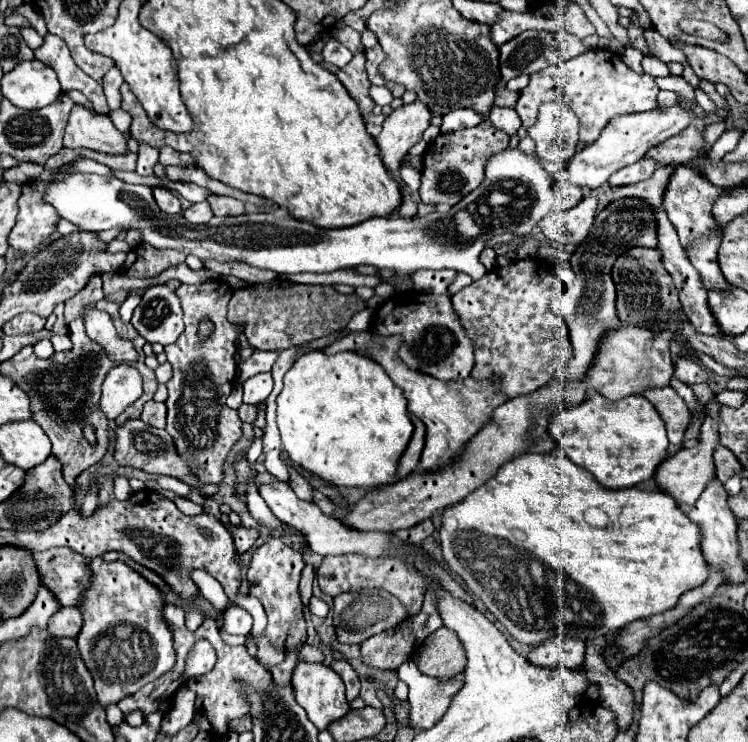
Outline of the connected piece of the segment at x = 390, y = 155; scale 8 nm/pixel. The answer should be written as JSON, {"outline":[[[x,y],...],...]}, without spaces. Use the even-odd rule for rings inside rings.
{"outline":[[[419,100],[403,104],[385,118],[383,130],[375,138],[375,142],[389,172],[399,170],[403,158],[407,156],[411,146],[415,146],[423,138],[423,132],[429,128],[429,124],[431,112]]]}

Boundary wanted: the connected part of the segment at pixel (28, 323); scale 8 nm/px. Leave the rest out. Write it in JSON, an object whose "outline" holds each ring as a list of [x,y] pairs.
{"outline":[[[19,314],[15,318],[11,318],[5,326],[3,326],[3,332],[7,336],[13,336],[13,334],[25,334],[25,332],[31,332],[31,330],[41,330],[45,326],[45,320],[35,316],[35,314]]]}

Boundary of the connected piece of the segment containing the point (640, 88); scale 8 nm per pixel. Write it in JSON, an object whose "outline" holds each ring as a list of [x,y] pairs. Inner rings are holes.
{"outline":[[[589,50],[581,56],[575,56],[563,64],[547,66],[531,74],[529,86],[521,92],[521,98],[515,106],[523,128],[529,128],[537,122],[537,112],[543,102],[565,102],[579,118],[579,142],[595,140],[601,128],[611,120],[613,114],[627,114],[639,110],[651,110],[657,106],[657,84],[649,74],[633,72],[619,54],[611,50]]]}

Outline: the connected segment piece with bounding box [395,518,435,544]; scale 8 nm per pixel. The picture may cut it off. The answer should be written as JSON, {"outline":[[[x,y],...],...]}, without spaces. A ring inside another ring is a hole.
{"outline":[[[427,518],[427,520],[423,520],[423,522],[415,524],[413,528],[395,530],[395,536],[397,536],[397,538],[405,538],[405,540],[409,540],[411,544],[421,544],[425,538],[429,538],[429,536],[433,534],[433,530],[435,530],[435,526],[433,526],[433,522]]]}

